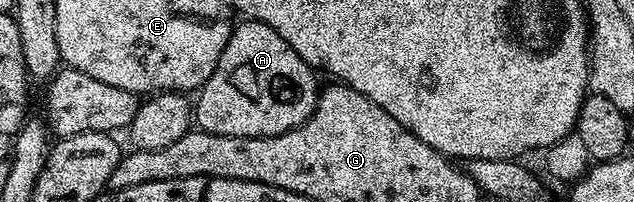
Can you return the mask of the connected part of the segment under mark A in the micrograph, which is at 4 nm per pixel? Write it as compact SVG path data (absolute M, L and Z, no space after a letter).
M249 19L240 23L233 27L226 42L226 50L222 50L222 58L218 58L218 66L214 66L214 74L210 74L210 78L195 97L194 120L199 131L223 136L254 137L277 136L294 130L299 124L307 122L316 108L317 73L270 26Z

